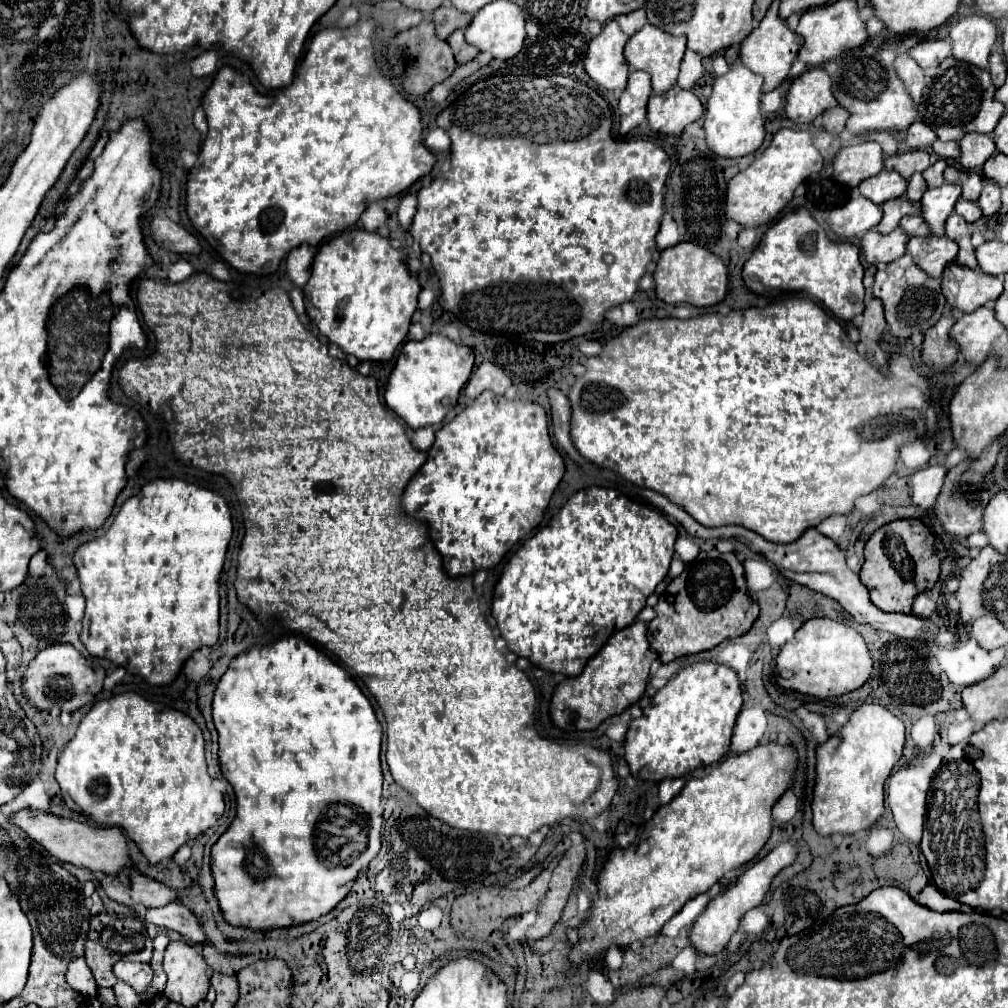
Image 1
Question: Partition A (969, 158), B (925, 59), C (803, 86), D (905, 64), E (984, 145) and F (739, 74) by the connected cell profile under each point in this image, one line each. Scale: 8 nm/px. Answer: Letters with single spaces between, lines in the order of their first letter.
A E
B
C
D
F

